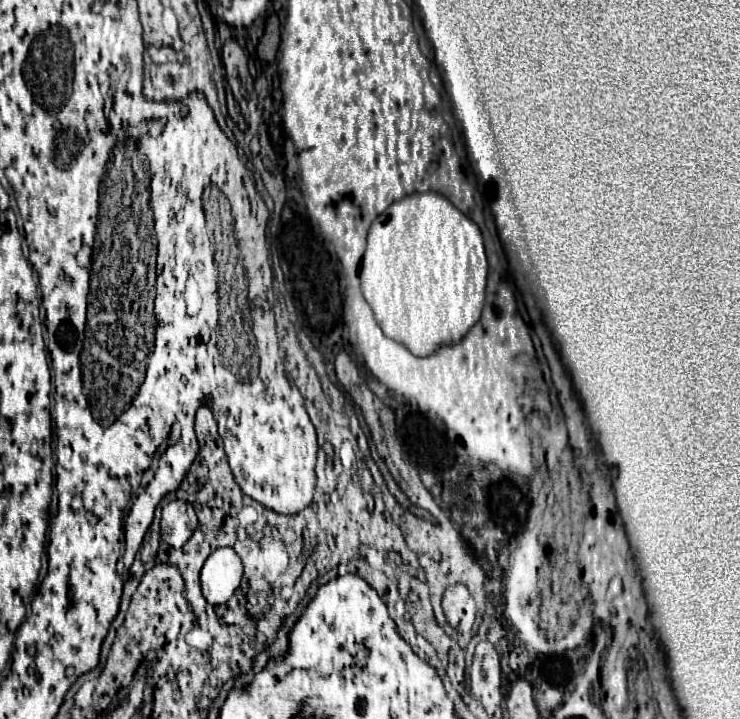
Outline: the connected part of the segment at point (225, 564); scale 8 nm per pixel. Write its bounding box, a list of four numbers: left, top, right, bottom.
[202,549,242,603]

